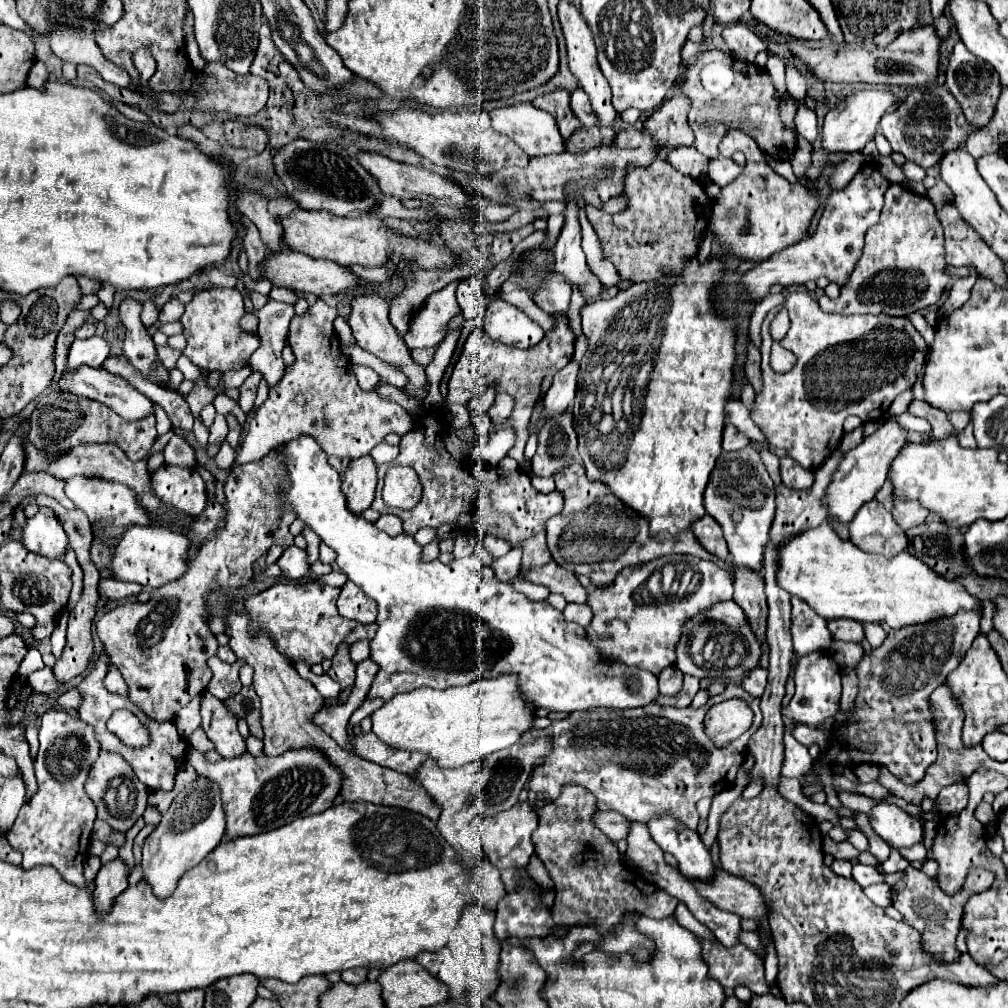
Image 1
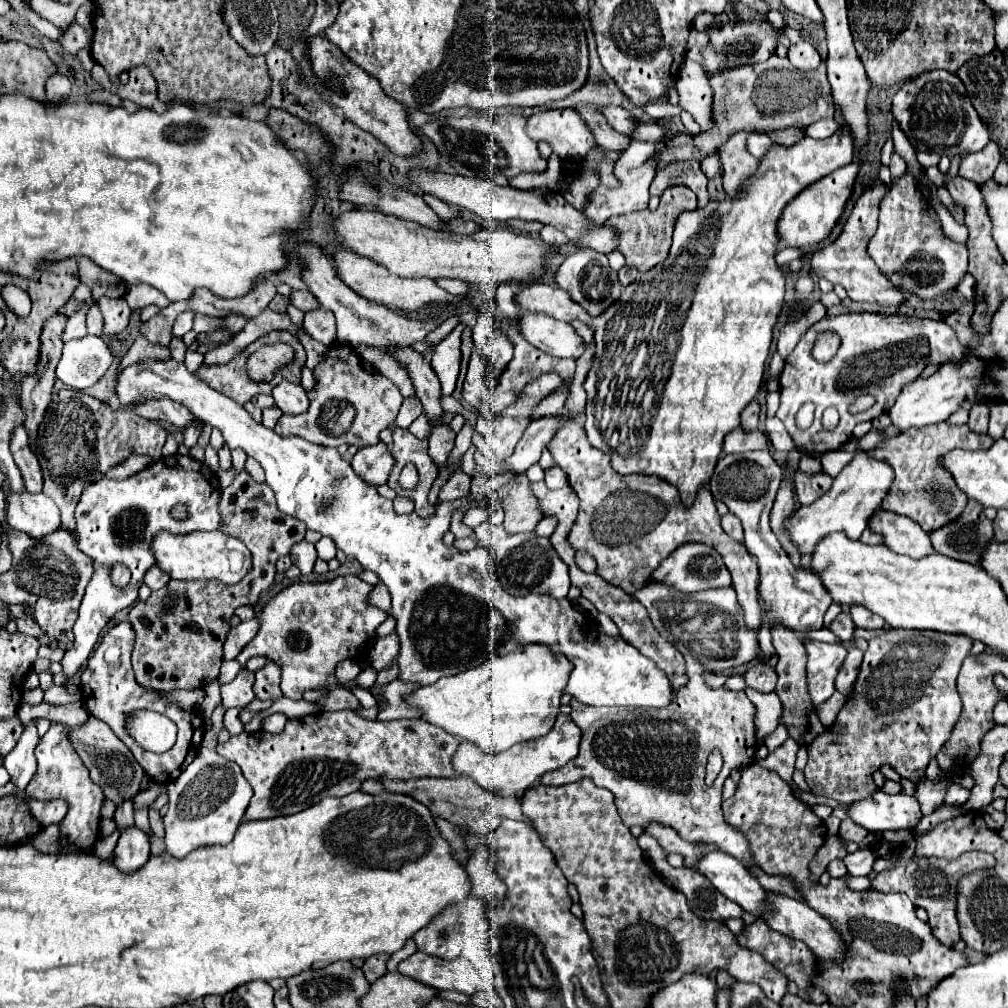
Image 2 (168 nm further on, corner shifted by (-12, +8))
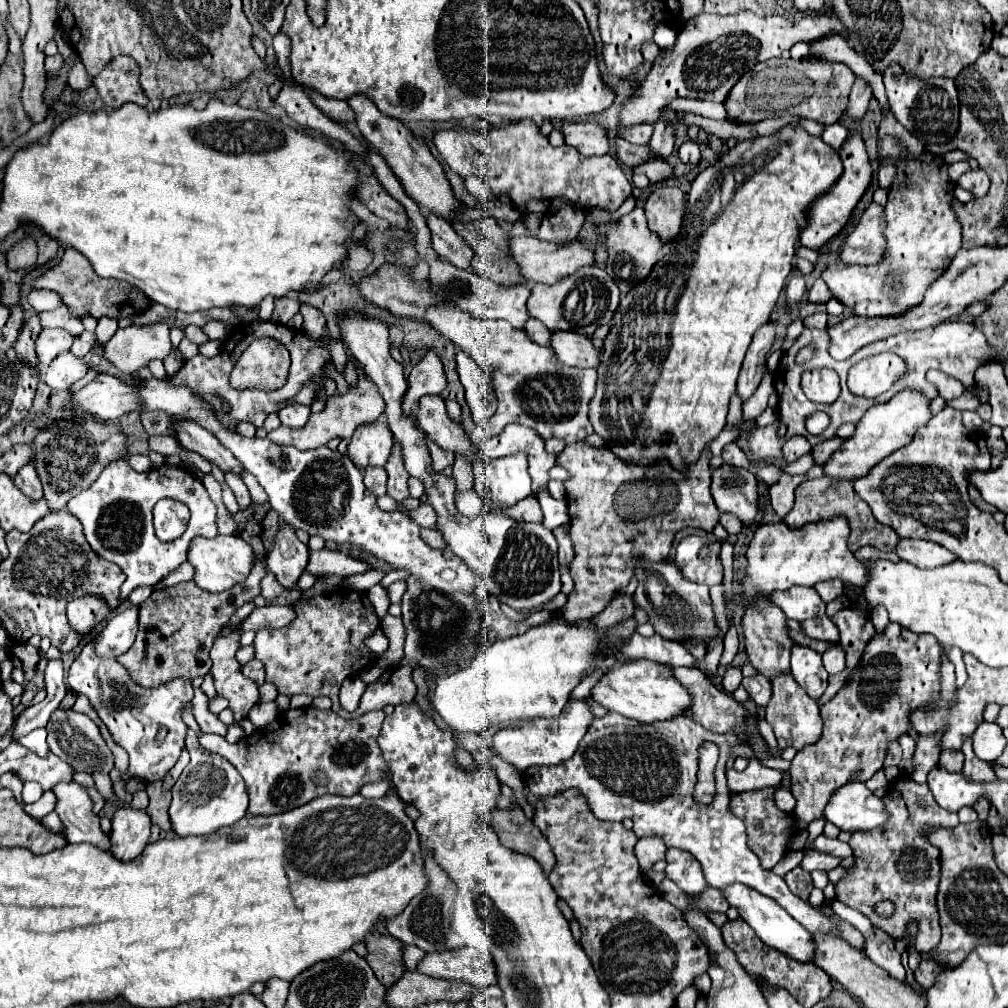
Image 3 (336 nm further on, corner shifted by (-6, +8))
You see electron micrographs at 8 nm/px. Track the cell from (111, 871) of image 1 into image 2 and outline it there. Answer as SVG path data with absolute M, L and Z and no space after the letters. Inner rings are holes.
M136 826L122 832L112 854L112 864L124 874L132 874L138 868L142 868L148 862L148 858L150 858L148 836L140 832Z

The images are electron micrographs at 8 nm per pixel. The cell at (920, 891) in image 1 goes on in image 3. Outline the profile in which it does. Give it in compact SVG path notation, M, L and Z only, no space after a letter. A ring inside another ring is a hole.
M906 774L890 782L882 802L886 804L886 812L890 812L890 820L886 820L882 828L852 834L850 846L854 850L856 864L848 868L848 874L836 884L836 898L860 910L864 916L872 920L874 926L882 928L888 934L892 932L894 936L902 934L908 922L916 920L918 934L914 938L914 948L920 954L928 954L940 942L940 924L936 910L936 892L940 882L940 852L924 838L924 834L936 826L956 826L958 814L940 808L934 802L928 784L916 784ZM882 900L890 900L896 906L894 914L888 918L882 918L874 912L876 904Z

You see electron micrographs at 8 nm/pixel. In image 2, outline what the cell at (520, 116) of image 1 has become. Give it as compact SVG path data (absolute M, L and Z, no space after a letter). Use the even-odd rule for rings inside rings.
M540 110L526 120L526 134L536 142L548 142L560 158L582 160L596 146L584 120L572 110Z

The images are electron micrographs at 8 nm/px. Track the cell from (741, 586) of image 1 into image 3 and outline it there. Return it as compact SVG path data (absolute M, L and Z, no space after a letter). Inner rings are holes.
M784 674L772 680L772 698L770 704L766 706L766 720L772 724L778 748L788 748L794 746L802 750L804 746L816 744L822 736L822 718L820 718L820 708L818 702L814 702L804 688L800 688L798 682L794 682L792 674Z

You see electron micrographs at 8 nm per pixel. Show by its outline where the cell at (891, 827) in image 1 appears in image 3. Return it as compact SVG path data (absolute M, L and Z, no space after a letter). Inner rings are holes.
M862 782L844 784L830 796L824 808L824 820L840 830L872 830L886 822L886 808Z

